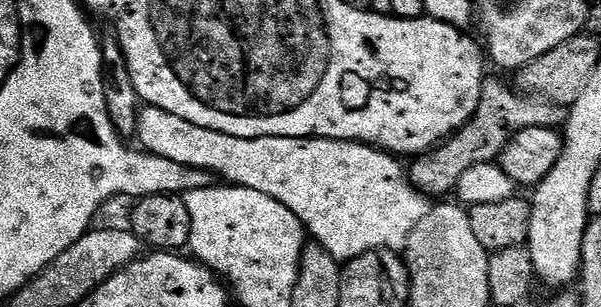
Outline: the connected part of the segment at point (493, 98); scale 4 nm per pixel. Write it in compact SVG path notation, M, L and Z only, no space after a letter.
M488 79L483 85L481 102L474 118L454 136L410 161L410 182L428 198L446 197L443 196L446 192L454 193L458 189L459 179L461 174L465 174L465 170L473 170L473 166L496 163L505 146L518 132L530 128L562 129L566 125L567 114L568 109L562 104L526 95L520 92L518 87L511 85L510 88L503 80Z

